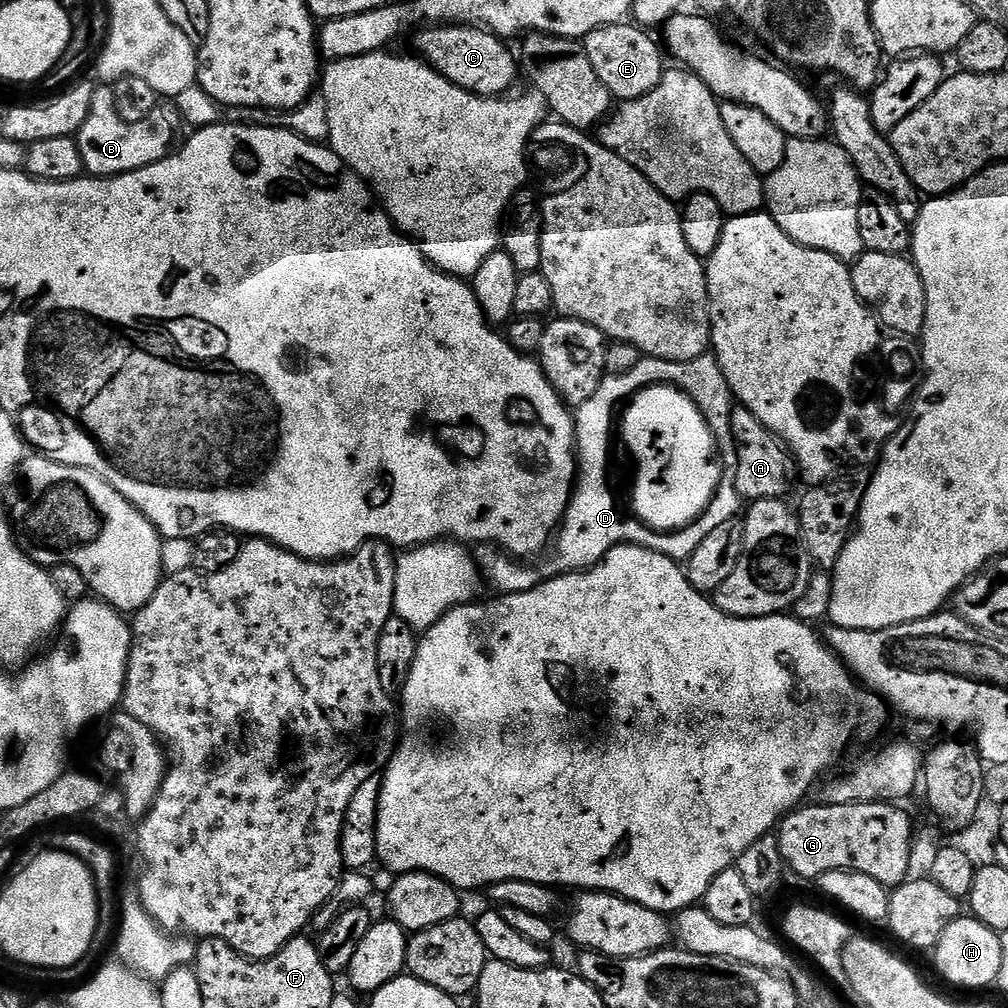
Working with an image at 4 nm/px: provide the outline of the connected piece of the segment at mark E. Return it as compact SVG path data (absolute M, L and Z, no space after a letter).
M621 22L607 24L583 37L584 52L590 58L590 66L594 66L598 78L602 78L602 86L606 86L617 101L640 100L658 86L665 74L665 53L661 45L656 45L644 32L647 31L635 23Z

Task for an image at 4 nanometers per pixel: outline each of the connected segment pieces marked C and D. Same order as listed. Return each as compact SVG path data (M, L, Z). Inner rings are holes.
M471 24L428 26L417 31L415 36L415 51L447 80L468 92L500 98L515 89L512 87L516 84L516 60L512 57L511 50L504 45L507 43L487 28Z
M705 354L687 360L679 364L669 360L653 360L642 358L630 374L618 374L617 376L605 375L604 381L594 390L594 394L586 403L579 405L575 409L574 419L576 422L576 450L578 453L578 479L574 485L574 493L571 503L564 515L564 521L560 523L558 535L554 540L556 553L549 558L545 564L532 564L536 562L525 562L517 558L510 552L495 544L475 545L474 555L476 564L480 567L483 579L488 580L497 589L497 593L509 596L515 592L525 592L534 586L538 586L544 580L551 580L553 576L563 576L565 572L582 572L594 567L598 561L605 556L612 548L619 544L637 544L643 548L649 548L655 552L666 554L677 562L687 561L692 555L692 551L722 522L736 520L742 498L736 489L736 470L731 463L728 464L720 457L720 444L717 443L720 436L727 437L730 429L728 423L732 417L734 407L734 397L728 388L726 378L722 374L715 355ZM644 392L676 392L676 396L682 396L692 404L696 416L700 416L700 424L704 424L705 430L709 433L708 440L712 445L708 451L708 465L712 471L712 493L708 495L708 500L704 500L704 508L696 512L684 524L672 524L668 528L660 528L660 524L652 524L652 520L644 520L644 515L640 512L636 504L636 488L640 485L640 459L636 457L636 452L632 452L632 444L628 444L628 412L636 408L636 400L644 396Z

